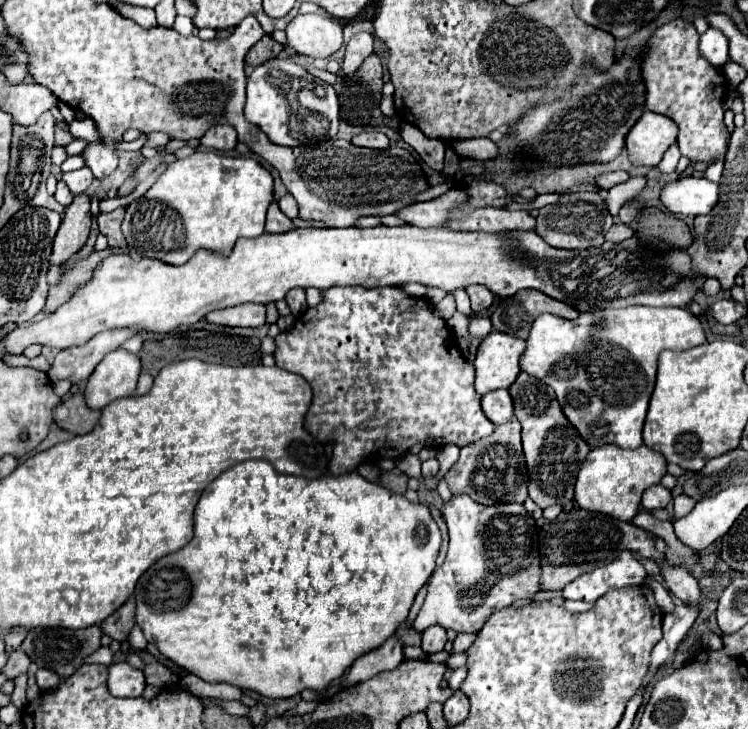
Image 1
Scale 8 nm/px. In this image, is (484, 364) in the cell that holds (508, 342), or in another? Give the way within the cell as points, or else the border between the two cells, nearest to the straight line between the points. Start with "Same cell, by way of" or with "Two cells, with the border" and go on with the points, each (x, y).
Same cell, by way of (499, 350), (485, 359)

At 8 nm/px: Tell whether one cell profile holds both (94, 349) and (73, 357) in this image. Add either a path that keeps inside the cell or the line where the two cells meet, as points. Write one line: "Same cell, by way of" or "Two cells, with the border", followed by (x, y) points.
Same cell, by way of (83, 352)

